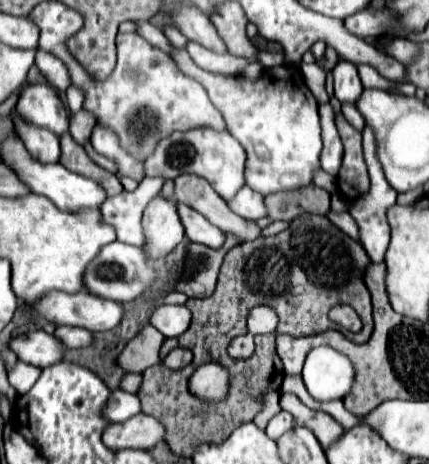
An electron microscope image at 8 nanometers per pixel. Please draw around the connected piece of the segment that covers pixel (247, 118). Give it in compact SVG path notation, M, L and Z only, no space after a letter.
M173 49L179 71L197 79L209 93L211 103L221 111L227 131L243 145L247 153L245 185L261 195L293 191L311 185L313 171L319 169L321 127L317 99L305 87L297 65L279 65L263 69L261 77L251 81L241 75L215 75L199 69L185 49Z

